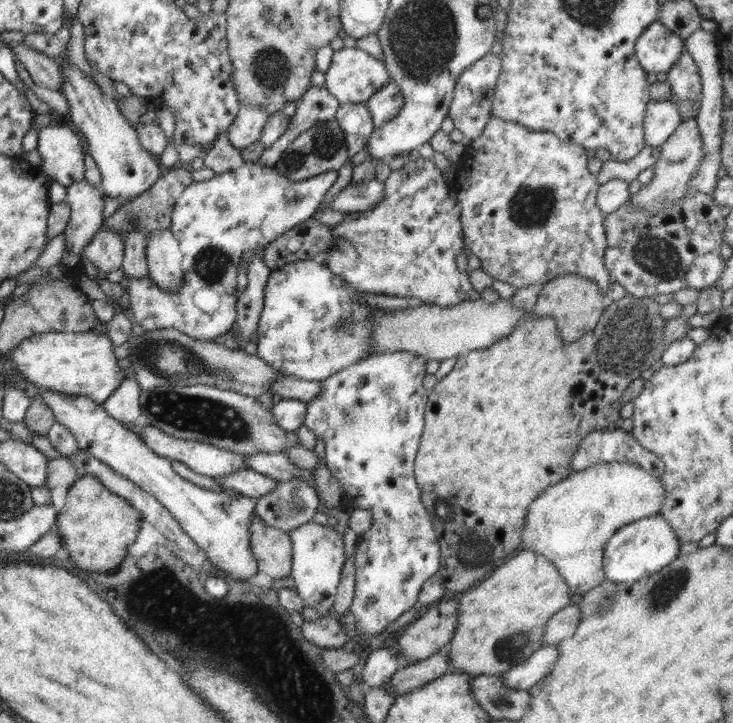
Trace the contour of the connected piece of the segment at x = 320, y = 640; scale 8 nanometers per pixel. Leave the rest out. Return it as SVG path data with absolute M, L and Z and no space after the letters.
M325 616L316 621L304 621L300 624L304 638L317 647L340 648L351 638L336 618Z

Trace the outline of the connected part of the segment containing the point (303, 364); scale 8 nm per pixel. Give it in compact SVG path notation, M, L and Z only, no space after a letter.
M298 260L288 263L281 269L272 271L264 287L264 296L263 311L260 313L257 328L258 346L256 354L280 374L295 376L302 380L322 381L334 375L335 372L346 368L346 366L356 364L359 360L368 358L373 353L370 348L371 336L373 335L371 331L373 330L371 316L373 316L373 309L378 308L373 308L372 305L368 305L367 303L360 303L357 299L359 292L350 285L347 285L344 280L340 279L339 276L336 276L332 271L328 270L324 263L317 263L312 260Z

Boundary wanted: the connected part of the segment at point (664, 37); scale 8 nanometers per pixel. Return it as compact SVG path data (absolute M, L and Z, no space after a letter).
M655 21L638 37L636 59L646 72L668 72L682 52L687 50L686 41Z

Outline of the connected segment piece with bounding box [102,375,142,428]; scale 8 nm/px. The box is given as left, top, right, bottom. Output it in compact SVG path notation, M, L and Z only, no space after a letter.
M128 375L102 406L110 416L130 428L142 416L139 405L140 391L137 381Z

